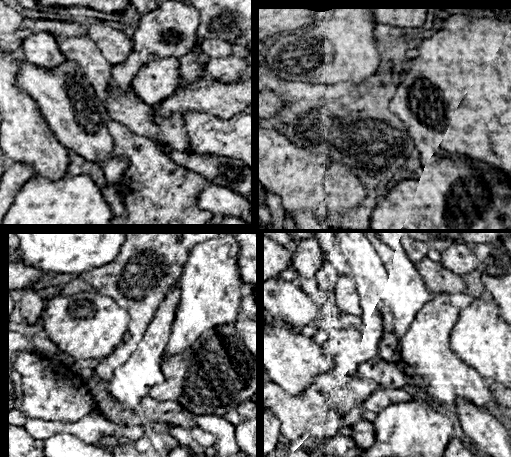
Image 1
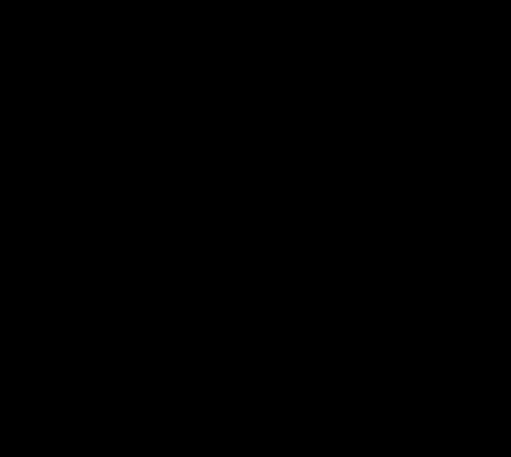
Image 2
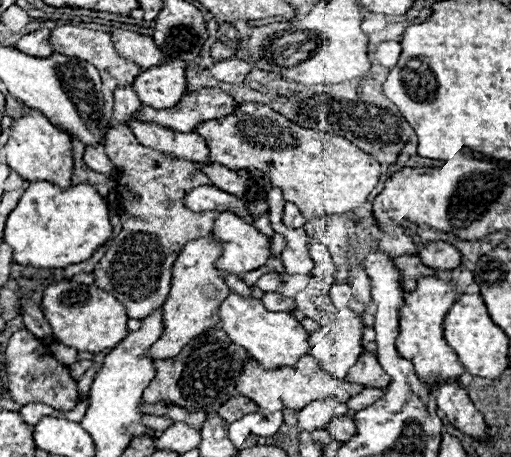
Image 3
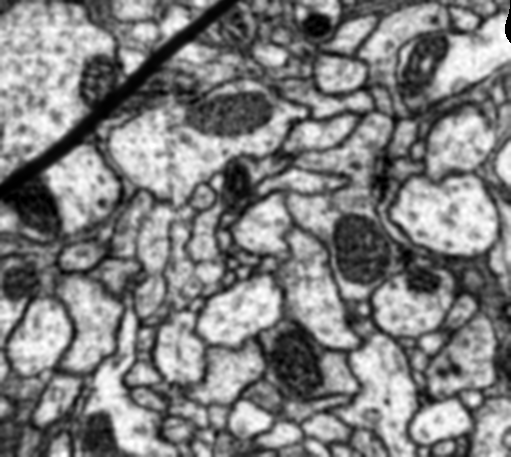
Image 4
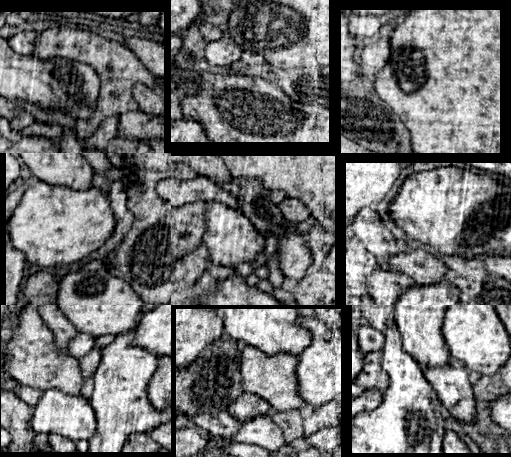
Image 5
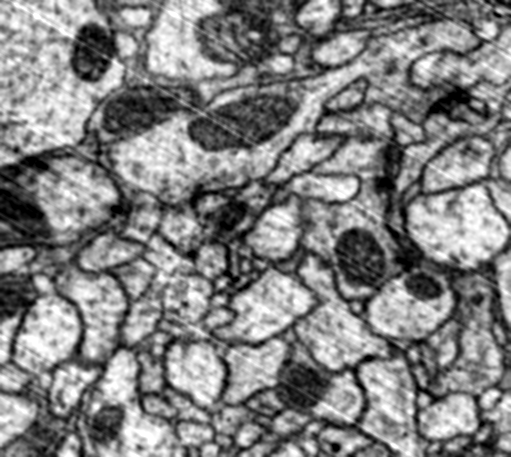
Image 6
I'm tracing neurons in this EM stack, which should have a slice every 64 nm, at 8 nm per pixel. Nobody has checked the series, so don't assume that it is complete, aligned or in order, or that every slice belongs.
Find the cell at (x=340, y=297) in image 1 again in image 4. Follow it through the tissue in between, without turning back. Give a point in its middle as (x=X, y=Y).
(x=148, y=296)

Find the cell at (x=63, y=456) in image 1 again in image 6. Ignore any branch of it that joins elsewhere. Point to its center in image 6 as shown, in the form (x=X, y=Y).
(x=456, y=415)

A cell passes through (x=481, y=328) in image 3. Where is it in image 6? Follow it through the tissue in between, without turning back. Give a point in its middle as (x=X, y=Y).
(x=51, y=328)

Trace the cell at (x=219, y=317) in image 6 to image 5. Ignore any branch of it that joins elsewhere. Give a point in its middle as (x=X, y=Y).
(x=321, y=378)

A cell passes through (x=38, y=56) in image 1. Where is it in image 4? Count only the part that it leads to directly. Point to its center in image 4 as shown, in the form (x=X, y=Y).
(x=463, y=20)

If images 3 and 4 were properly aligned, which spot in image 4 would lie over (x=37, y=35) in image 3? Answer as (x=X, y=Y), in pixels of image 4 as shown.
(x=458, y=13)

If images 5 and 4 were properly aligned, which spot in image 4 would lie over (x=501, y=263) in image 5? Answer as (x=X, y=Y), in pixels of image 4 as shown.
(x=10, y=248)

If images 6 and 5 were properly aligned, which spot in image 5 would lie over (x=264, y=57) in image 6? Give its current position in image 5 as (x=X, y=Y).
(x=233, y=46)

